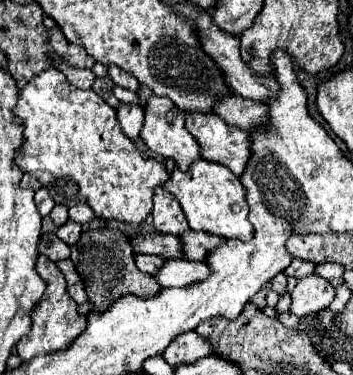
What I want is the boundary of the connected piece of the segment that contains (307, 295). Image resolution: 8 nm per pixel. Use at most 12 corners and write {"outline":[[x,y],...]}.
{"outline":[[313,274],[293,288],[289,312],[301,318],[327,308],[335,286]]}

